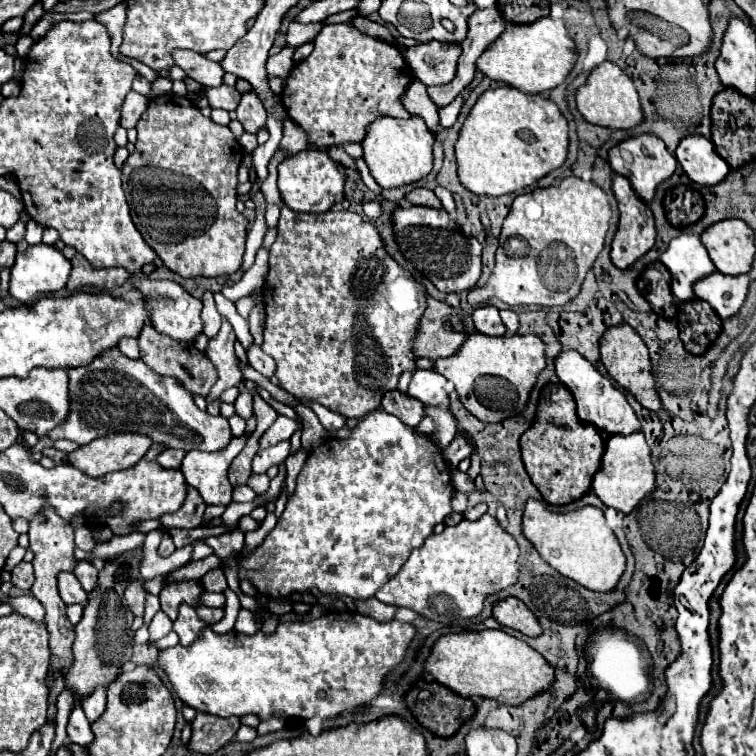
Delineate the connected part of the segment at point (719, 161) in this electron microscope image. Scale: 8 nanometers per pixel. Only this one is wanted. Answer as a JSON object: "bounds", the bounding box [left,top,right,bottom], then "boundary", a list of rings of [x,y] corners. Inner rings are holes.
{"bounds":[674,135,730,185],"boundary":[[[686,135],[680,139],[674,155],[686,175],[698,185],[716,185],[730,171],[728,163],[716,153],[714,143],[702,135]]]}

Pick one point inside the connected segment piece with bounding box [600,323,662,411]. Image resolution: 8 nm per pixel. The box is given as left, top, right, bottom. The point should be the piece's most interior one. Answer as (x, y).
(624, 355)

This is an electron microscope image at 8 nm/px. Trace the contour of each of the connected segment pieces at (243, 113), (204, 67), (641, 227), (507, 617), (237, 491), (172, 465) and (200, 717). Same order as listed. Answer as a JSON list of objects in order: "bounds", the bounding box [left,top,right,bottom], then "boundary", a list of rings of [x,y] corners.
[{"bounds":[236,91,266,133],"boundary":[[[254,91],[242,93],[240,105],[236,107],[236,119],[248,133],[256,133],[258,129],[266,127],[266,111],[260,99],[256,99]]]},{"bounds":[172,49,224,87],"boundary":[[[180,49],[180,51],[172,51],[172,59],[180,69],[186,71],[188,77],[198,81],[200,85],[204,85],[204,87],[222,85],[224,69],[218,63],[204,59],[200,53]]]},{"bounds":[612,173,656,269],"boundary":[[[612,173],[612,191],[616,195],[618,211],[620,211],[618,229],[616,229],[616,235],[614,235],[614,241],[612,241],[612,263],[616,263],[616,267],[620,267],[620,269],[626,269],[638,257],[642,257],[648,249],[654,247],[654,243],[656,243],[654,217],[652,217],[650,207],[636,195],[636,191],[628,183],[628,179],[624,179],[622,175],[614,175]]]},{"bounds":[492,597,542,637],"boundary":[[[508,597],[498,601],[492,607],[492,617],[504,625],[504,627],[512,627],[516,631],[520,631],[522,635],[528,637],[538,637],[542,633],[542,627],[536,619],[536,615],[516,597]]]},{"bounds":[233,486,256,501],"boundary":[[[240,486],[233,488],[233,501],[252,501],[254,497],[256,497],[256,493],[248,486]]]},{"bounds":[156,449,185,469],"boundary":[[[170,449],[170,451],[164,451],[162,457],[156,457],[156,463],[160,463],[160,467],[164,467],[164,469],[178,469],[182,463],[182,457],[185,455],[185,451]]]},{"bounds":[190,713,240,753],"boundary":[[[196,713],[192,721],[190,747],[200,753],[214,753],[236,735],[238,727],[240,727],[240,719],[236,717],[220,719],[216,715]]]}]

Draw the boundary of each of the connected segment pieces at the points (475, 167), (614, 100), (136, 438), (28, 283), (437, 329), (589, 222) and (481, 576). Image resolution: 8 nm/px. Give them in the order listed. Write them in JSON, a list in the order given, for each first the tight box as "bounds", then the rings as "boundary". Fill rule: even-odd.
[{"bounds":[454,87,568,197],"boundary":[[[514,87],[484,91],[470,109],[454,145],[458,179],[474,195],[500,197],[520,191],[558,169],[568,153],[568,125],[558,107]]]},{"bounds":[576,61,642,129],"boundary":[[[602,61],[600,65],[596,65],[590,71],[586,83],[582,87],[578,87],[578,91],[576,91],[576,105],[588,123],[610,127],[610,129],[630,129],[642,121],[640,99],[634,89],[634,83],[612,61]]]},{"bounds":[68,433,152,477],"boundary":[[[118,433],[100,437],[68,455],[68,463],[90,477],[134,467],[150,449],[152,439],[136,433]]]},{"bounds":[10,243,72,303],"boundary":[[[44,243],[30,245],[24,253],[16,255],[16,263],[12,265],[10,271],[10,295],[20,303],[26,303],[42,293],[60,291],[68,281],[70,269],[72,269],[70,261],[54,245],[44,245]]]},{"bounds":[412,297,476,359],"boundary":[[[428,297],[426,303],[428,307],[420,319],[420,331],[416,331],[412,353],[428,359],[448,357],[476,331],[472,317],[460,307],[450,307],[432,297]]]},{"bounds":[468,177,610,307],"boundary":[[[566,177],[556,185],[518,195],[500,231],[494,273],[484,287],[468,291],[468,303],[476,307],[490,297],[498,297],[508,305],[554,307],[572,301],[604,247],[610,217],[606,193],[580,177]]]},{"bounds":[376,513,518,625],"boundary":[[[488,513],[476,521],[462,519],[440,535],[430,535],[422,547],[412,551],[404,567],[376,593],[376,599],[408,607],[418,615],[450,625],[458,617],[476,617],[488,593],[500,591],[518,579],[518,545]]]}]

